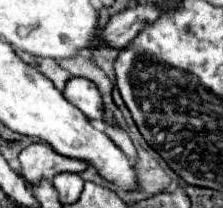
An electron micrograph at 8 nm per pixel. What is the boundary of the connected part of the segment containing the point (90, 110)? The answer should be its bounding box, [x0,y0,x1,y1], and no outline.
[63,77,103,119]

